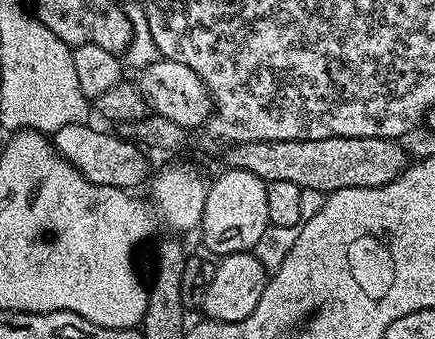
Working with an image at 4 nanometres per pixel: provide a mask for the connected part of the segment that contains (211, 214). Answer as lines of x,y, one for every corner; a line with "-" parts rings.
233,168
223,171
215,182
209,183
206,192
206,203
200,223
202,242
211,250
211,255
245,254
253,251
254,245
260,240
260,236
264,236
266,227
270,225
266,183
252,176
252,172

